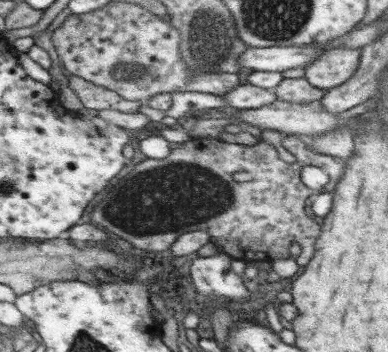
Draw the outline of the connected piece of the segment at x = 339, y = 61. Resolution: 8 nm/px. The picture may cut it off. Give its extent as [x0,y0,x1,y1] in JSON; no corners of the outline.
[307,48,362,91]

